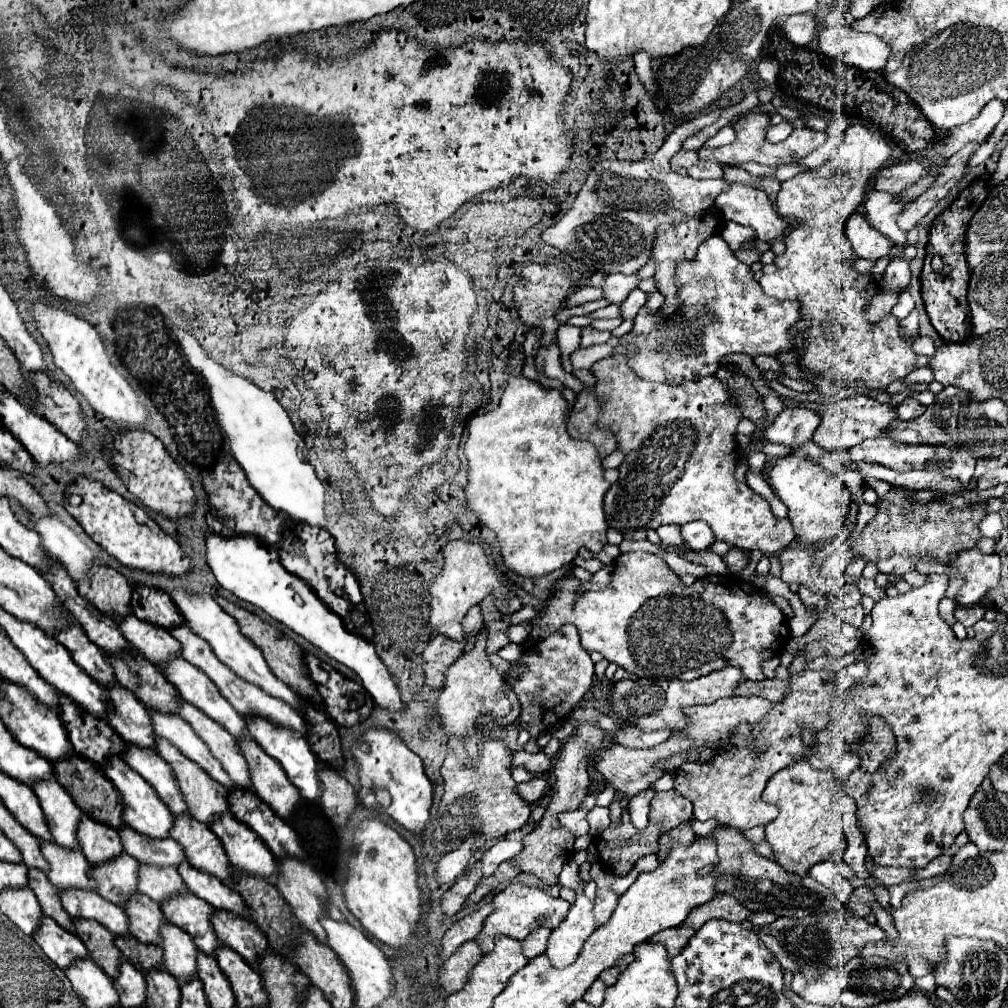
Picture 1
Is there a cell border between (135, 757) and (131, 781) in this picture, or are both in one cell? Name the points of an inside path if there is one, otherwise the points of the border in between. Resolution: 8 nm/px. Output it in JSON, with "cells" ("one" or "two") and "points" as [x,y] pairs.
{"cells":"two","points":[[122,757],[135,772],[138,772],[154,788],[154,791],[157,792],[159,798],[169,807],[174,817]]}

